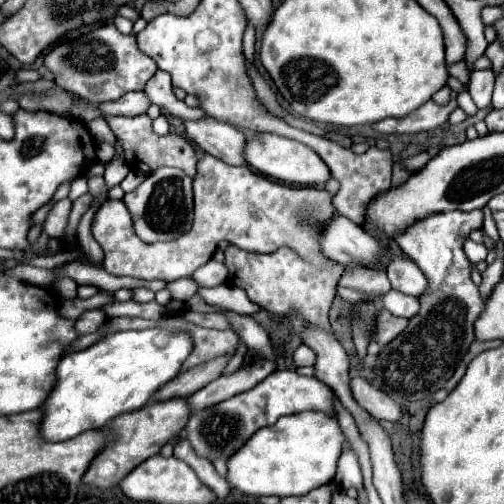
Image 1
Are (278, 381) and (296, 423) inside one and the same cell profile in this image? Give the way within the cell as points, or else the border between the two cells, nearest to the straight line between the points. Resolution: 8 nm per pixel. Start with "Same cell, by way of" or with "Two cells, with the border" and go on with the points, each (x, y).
Two cells, with the border (246, 443), (255, 432), (267, 426), (274, 426), (279, 421), (279, 418), (283, 416), (300, 414), (306, 411), (321, 411), (336, 415)

